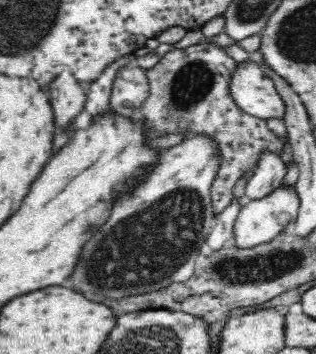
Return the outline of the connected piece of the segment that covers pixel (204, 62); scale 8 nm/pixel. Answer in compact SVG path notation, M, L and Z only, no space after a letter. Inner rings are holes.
M200 42L191 45L187 49L173 49L160 57L153 69L147 70L147 83L149 84L148 98L139 109L136 121L145 126L145 135L159 137L173 134L181 134L181 141L196 135L205 135L209 140L215 141L217 156L219 156L219 170L213 181L210 197L215 219L221 215L231 203L233 203L233 190L239 180L247 173L254 172L261 154L273 152L281 155L283 148L289 144L288 137L277 135L269 129L266 120L244 113L229 94L229 75L235 71L237 62L227 56L221 46L215 44L203 44Z

